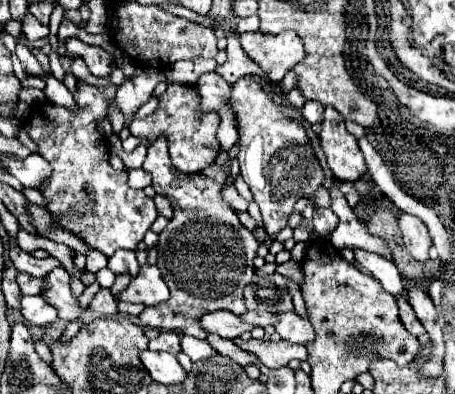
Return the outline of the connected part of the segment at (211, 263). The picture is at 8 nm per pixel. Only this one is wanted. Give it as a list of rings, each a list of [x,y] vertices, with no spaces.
[[[164,135],[156,139],[148,147],[146,161],[142,165],[144,171],[152,175],[152,185],[158,195],[164,195],[170,199],[174,207],[174,227],[166,227],[158,235],[156,251],[158,251],[158,269],[162,271],[164,283],[170,287],[170,299],[156,305],[156,307],[146,307],[138,319],[140,325],[144,327],[156,327],[156,329],[180,329],[186,335],[192,335],[196,339],[206,339],[206,331],[200,325],[200,317],[210,313],[210,311],[220,311],[226,309],[234,315],[244,315],[246,305],[244,305],[244,287],[250,283],[254,275],[254,257],[258,251],[258,241],[256,237],[238,221],[238,215],[232,211],[232,207],[224,201],[222,197],[222,183],[216,183],[214,179],[206,177],[204,173],[194,173],[190,177],[178,177],[168,155],[168,141]]]

